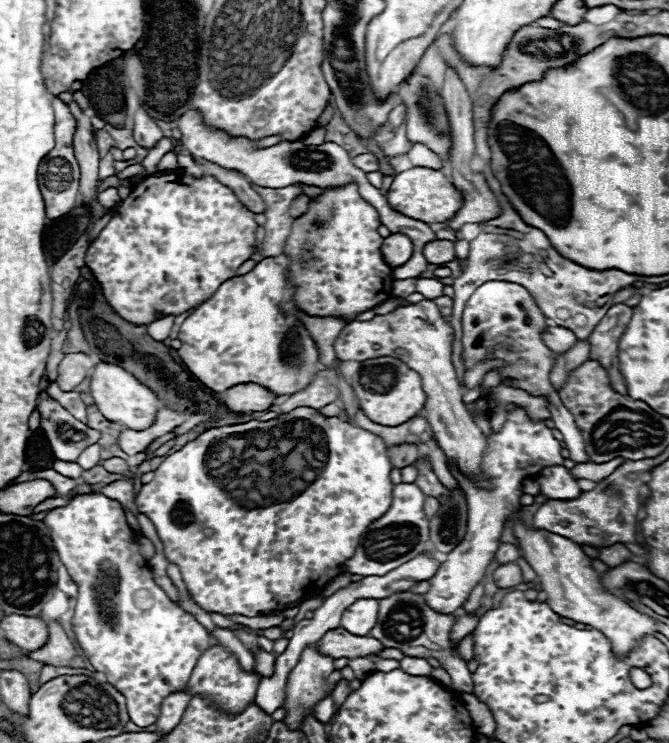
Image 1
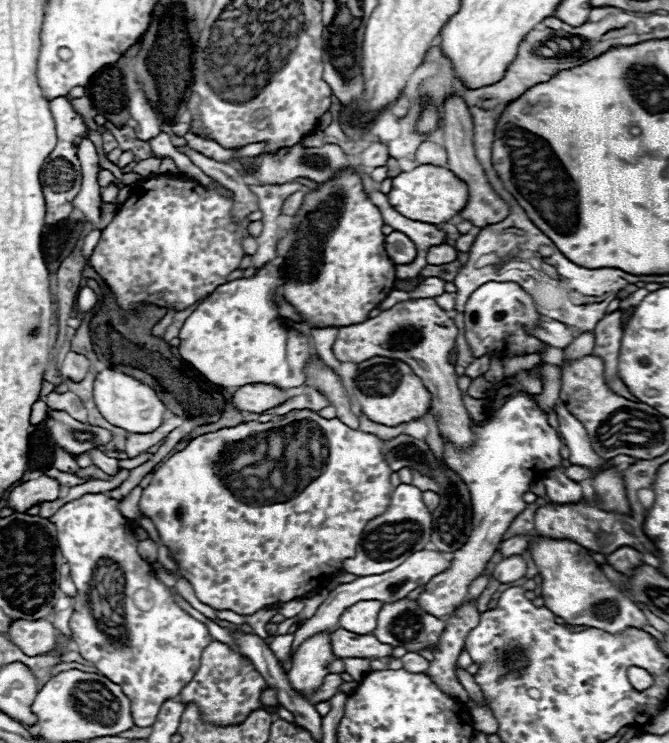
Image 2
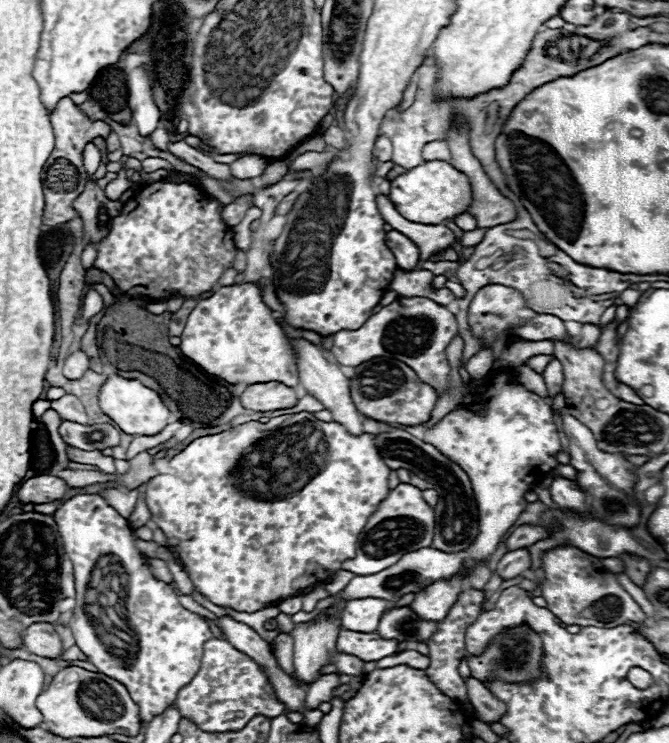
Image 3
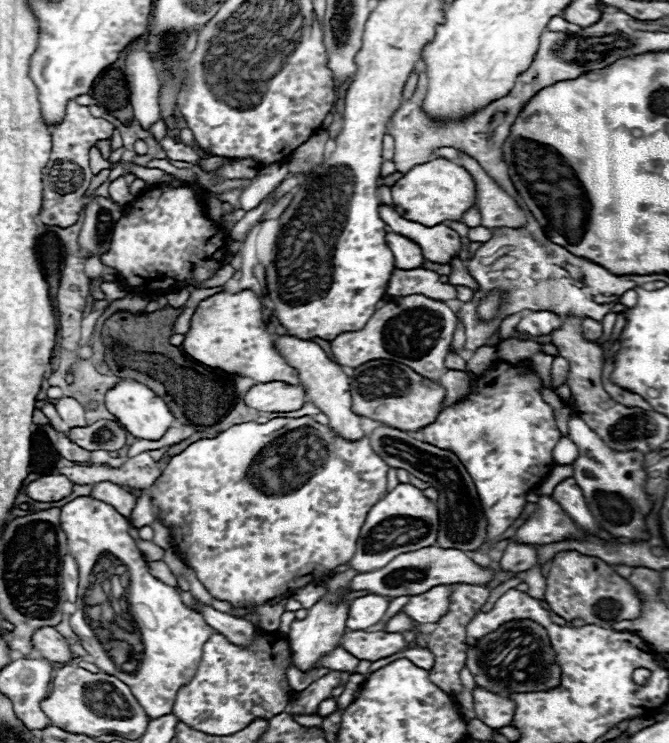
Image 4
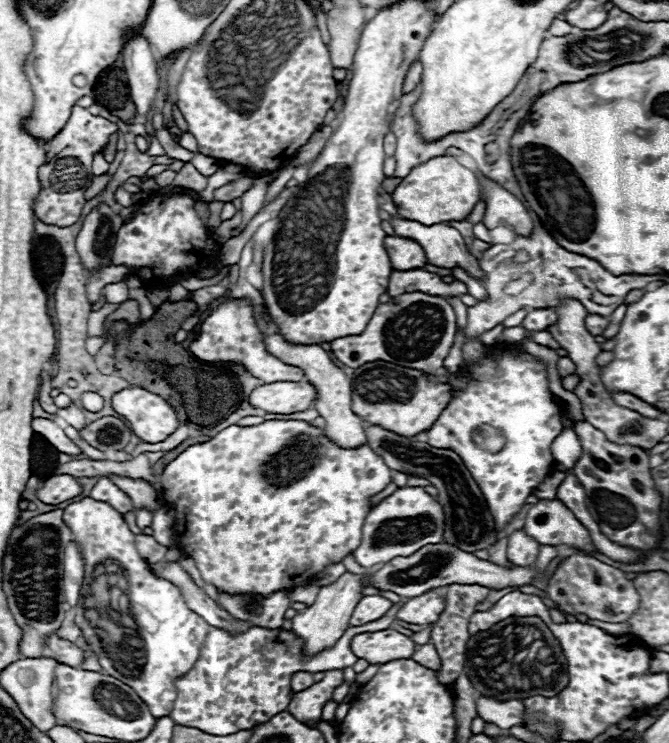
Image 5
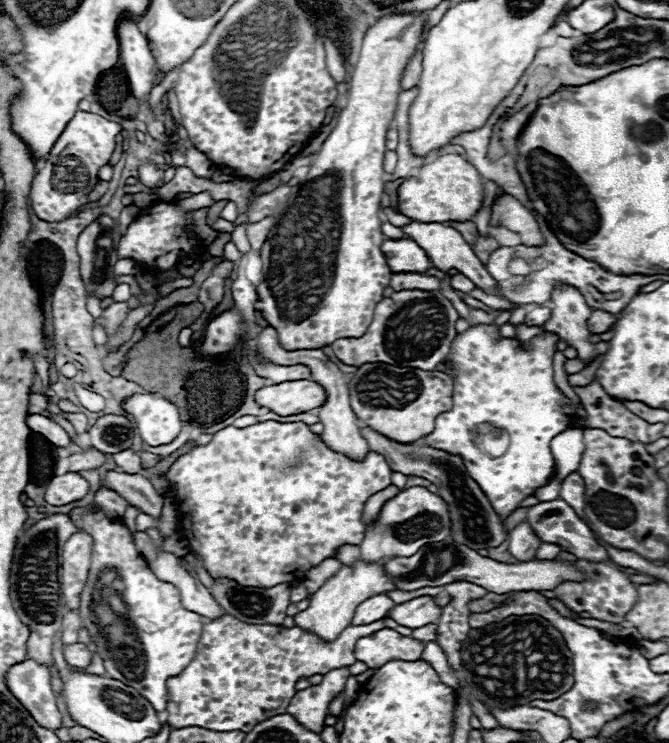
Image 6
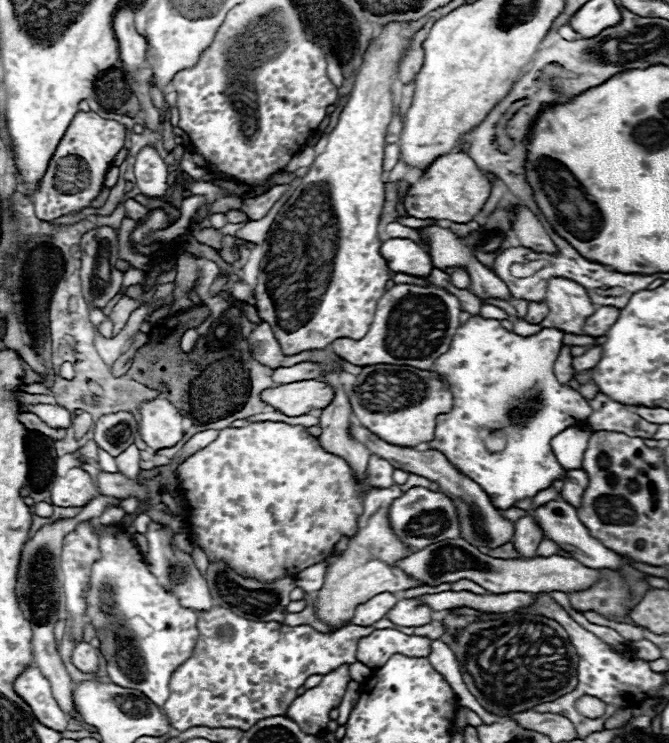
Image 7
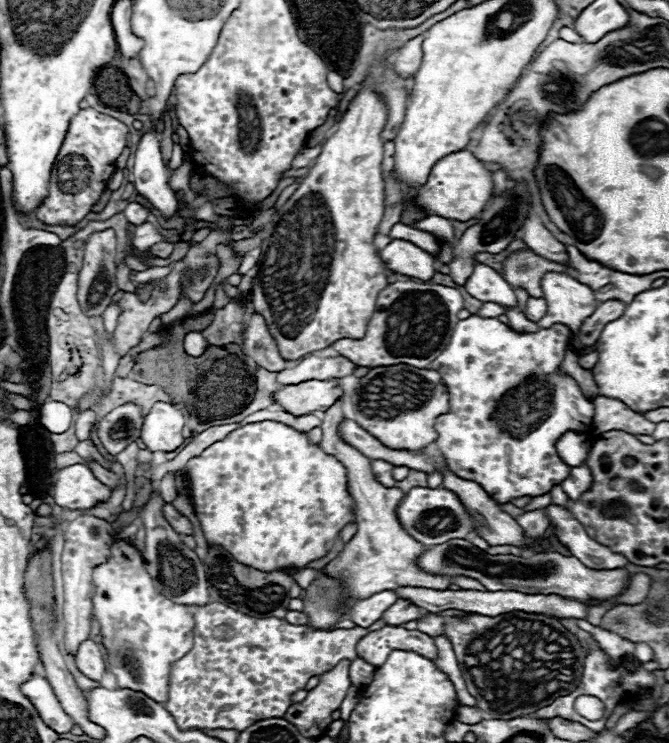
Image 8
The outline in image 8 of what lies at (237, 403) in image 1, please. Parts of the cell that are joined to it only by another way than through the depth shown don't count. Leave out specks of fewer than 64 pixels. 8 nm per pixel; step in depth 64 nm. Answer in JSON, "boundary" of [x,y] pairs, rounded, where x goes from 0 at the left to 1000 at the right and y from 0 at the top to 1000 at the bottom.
{"boundary":[[[460,511],[425,520],[410,530],[410,541],[439,560],[454,560],[463,555],[487,555],[511,530],[514,525],[502,511]]]}

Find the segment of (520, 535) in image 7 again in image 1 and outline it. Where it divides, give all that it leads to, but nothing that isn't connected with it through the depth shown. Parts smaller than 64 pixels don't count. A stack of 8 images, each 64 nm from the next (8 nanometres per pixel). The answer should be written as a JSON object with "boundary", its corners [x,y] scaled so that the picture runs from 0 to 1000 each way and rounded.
{"boundary":[[[762,756],[762,759],[750,759],[738,767],[738,783],[747,789],[747,791],[768,791],[771,786],[780,783],[780,767],[771,756]]]}

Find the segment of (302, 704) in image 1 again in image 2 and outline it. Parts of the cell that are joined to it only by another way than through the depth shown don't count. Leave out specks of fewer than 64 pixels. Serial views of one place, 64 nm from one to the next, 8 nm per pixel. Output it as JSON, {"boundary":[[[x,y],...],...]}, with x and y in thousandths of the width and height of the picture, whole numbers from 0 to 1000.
{"boundary":[[[496,848],[460,859],[439,878],[436,902],[430,904],[430,915],[439,929],[463,937],[481,921],[490,907],[487,896],[499,888],[493,853]]]}

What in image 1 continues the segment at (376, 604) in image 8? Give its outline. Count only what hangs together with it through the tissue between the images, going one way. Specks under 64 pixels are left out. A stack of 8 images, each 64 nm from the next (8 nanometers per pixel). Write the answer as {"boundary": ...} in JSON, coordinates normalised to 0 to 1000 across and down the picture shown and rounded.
{"boundary":[[[538,805],[526,816],[520,816],[511,826],[511,845],[532,856],[547,856],[562,840],[565,829],[565,808]]]}

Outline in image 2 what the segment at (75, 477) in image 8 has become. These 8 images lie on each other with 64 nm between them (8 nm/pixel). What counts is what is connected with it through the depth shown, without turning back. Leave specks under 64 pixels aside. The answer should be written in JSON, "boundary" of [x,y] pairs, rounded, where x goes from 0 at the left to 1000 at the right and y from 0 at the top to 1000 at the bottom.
{"boundary":[[[60,641],[54,646],[42,646],[24,654],[12,668],[12,681],[21,684],[24,689],[39,689],[45,681],[78,676],[87,668],[90,668],[87,646],[75,641]]]}

